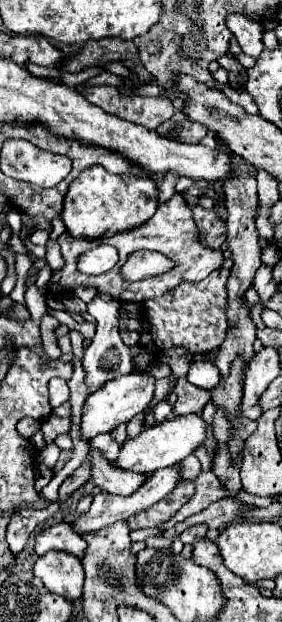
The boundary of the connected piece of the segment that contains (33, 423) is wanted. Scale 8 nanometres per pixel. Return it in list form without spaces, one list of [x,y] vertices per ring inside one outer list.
[[[22,418],[18,422],[18,432],[26,438],[32,438],[36,432],[42,430],[42,422],[40,420],[34,420],[34,418]]]

